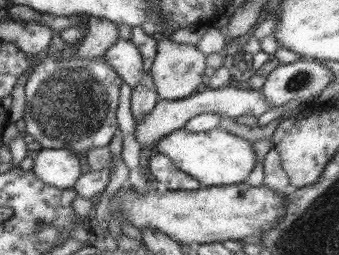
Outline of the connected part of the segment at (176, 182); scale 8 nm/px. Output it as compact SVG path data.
M158 153L149 160L149 171L151 178L159 182L159 186L166 191L197 190L202 184L181 171L167 155Z

